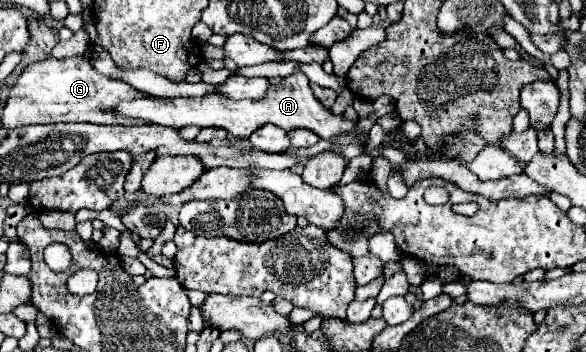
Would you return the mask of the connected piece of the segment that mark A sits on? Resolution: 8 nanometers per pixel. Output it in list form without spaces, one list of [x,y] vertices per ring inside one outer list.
[[[295,71],[293,75],[285,77],[281,85],[271,85],[267,91],[267,97],[263,99],[243,99],[243,101],[231,101],[231,97],[223,97],[221,93],[207,93],[201,97],[155,97],[145,95],[135,101],[121,101],[115,107],[115,115],[127,117],[127,119],[141,119],[149,125],[163,125],[181,129],[187,125],[197,127],[223,127],[231,137],[235,139],[247,139],[257,127],[265,123],[273,123],[277,127],[283,127],[285,131],[295,127],[305,127],[317,133],[321,139],[331,139],[339,133],[357,133],[355,125],[351,121],[345,121],[343,117],[335,117],[329,109],[325,109],[315,95],[309,89],[309,79]]]

